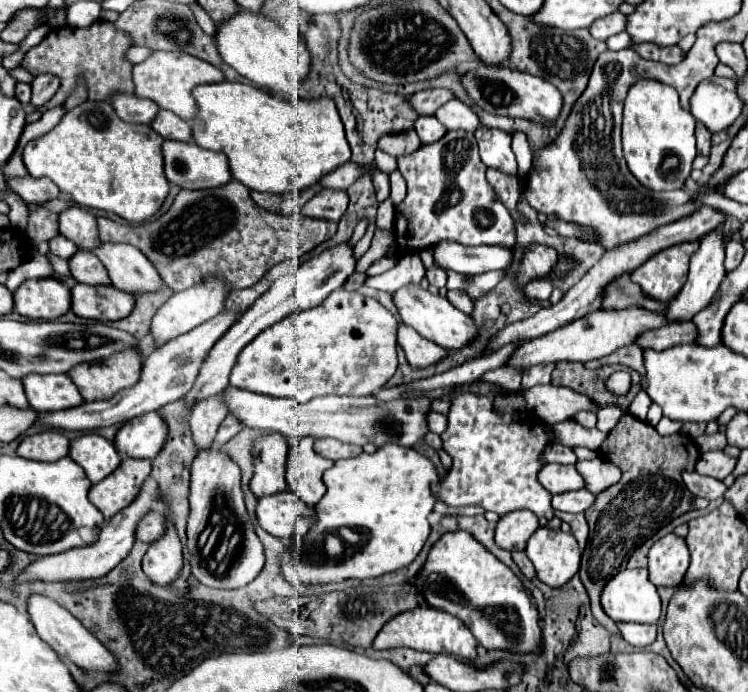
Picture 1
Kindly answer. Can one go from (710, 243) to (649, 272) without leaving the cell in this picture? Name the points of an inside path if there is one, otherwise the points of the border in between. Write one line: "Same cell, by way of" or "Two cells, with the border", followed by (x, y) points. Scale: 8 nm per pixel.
Two cells, with the border (667, 304), (677, 296), (688, 280), (690, 259), (699, 249), (699, 241)

